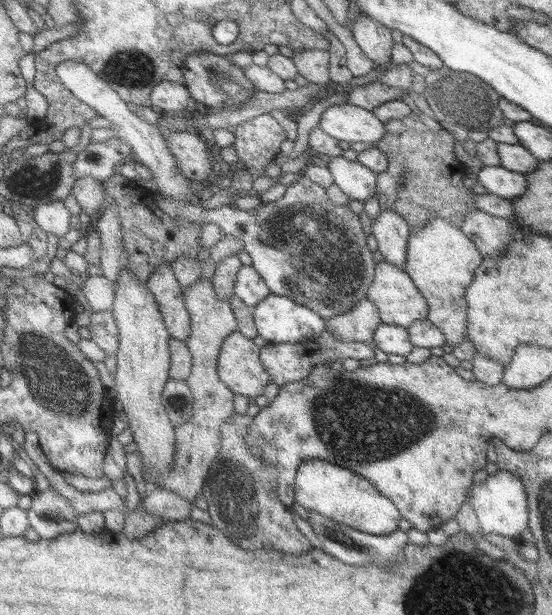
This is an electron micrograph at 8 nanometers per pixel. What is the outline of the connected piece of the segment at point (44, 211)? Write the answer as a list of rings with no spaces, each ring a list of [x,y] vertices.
[[[64,201],[45,203],[30,210],[33,219],[45,233],[62,237],[72,229],[71,213],[63,205]]]

